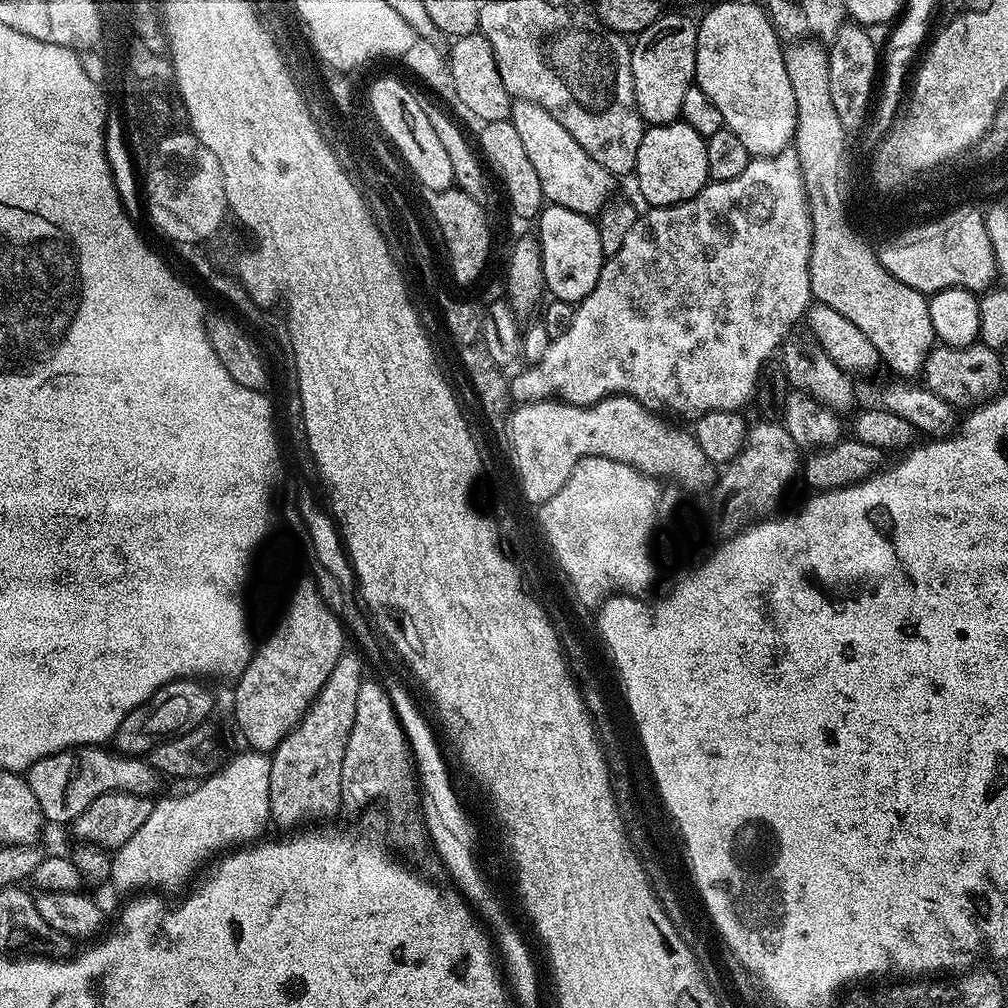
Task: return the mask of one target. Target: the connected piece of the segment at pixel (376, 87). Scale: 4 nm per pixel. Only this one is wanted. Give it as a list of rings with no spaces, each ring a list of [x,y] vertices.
[[[377,78],[370,84],[367,92],[367,107],[376,113],[376,120],[384,127],[383,135],[386,138],[394,138],[391,147],[397,157],[421,184],[421,189],[429,192],[441,192],[454,184],[454,167],[451,166],[450,157],[446,154],[442,141],[437,137],[433,124],[426,118],[425,111],[418,104],[416,92],[405,92],[394,78]]]

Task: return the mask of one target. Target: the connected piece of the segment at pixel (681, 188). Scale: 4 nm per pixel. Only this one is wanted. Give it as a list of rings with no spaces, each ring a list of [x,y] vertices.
[[[683,120],[671,124],[653,124],[645,131],[642,146],[638,146],[638,162],[634,179],[644,195],[645,205],[665,208],[671,204],[681,204],[694,198],[704,185],[709,183],[706,166],[706,146],[708,141],[694,126]]]

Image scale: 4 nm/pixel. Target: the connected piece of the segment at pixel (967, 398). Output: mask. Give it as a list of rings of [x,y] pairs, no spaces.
[[[979,342],[965,348],[933,347],[928,353],[922,373],[923,387],[938,394],[938,398],[942,398],[956,410],[968,410],[991,400],[1001,391],[1000,383],[1002,366],[999,351]]]

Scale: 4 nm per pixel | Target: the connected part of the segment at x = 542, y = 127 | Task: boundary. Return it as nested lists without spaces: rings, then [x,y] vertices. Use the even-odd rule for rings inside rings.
[[[517,99],[513,103],[510,119],[514,130],[518,130],[522,138],[526,155],[530,157],[530,163],[538,174],[538,182],[542,182],[545,201],[589,218],[599,216],[601,208],[613,195],[612,173],[598,166],[598,162],[594,162],[594,158],[590,158],[590,154],[586,154],[586,150],[578,146],[574,134],[570,134],[570,130],[566,130],[566,126],[562,126],[562,122],[554,118],[554,114],[550,114],[533,100]]]

